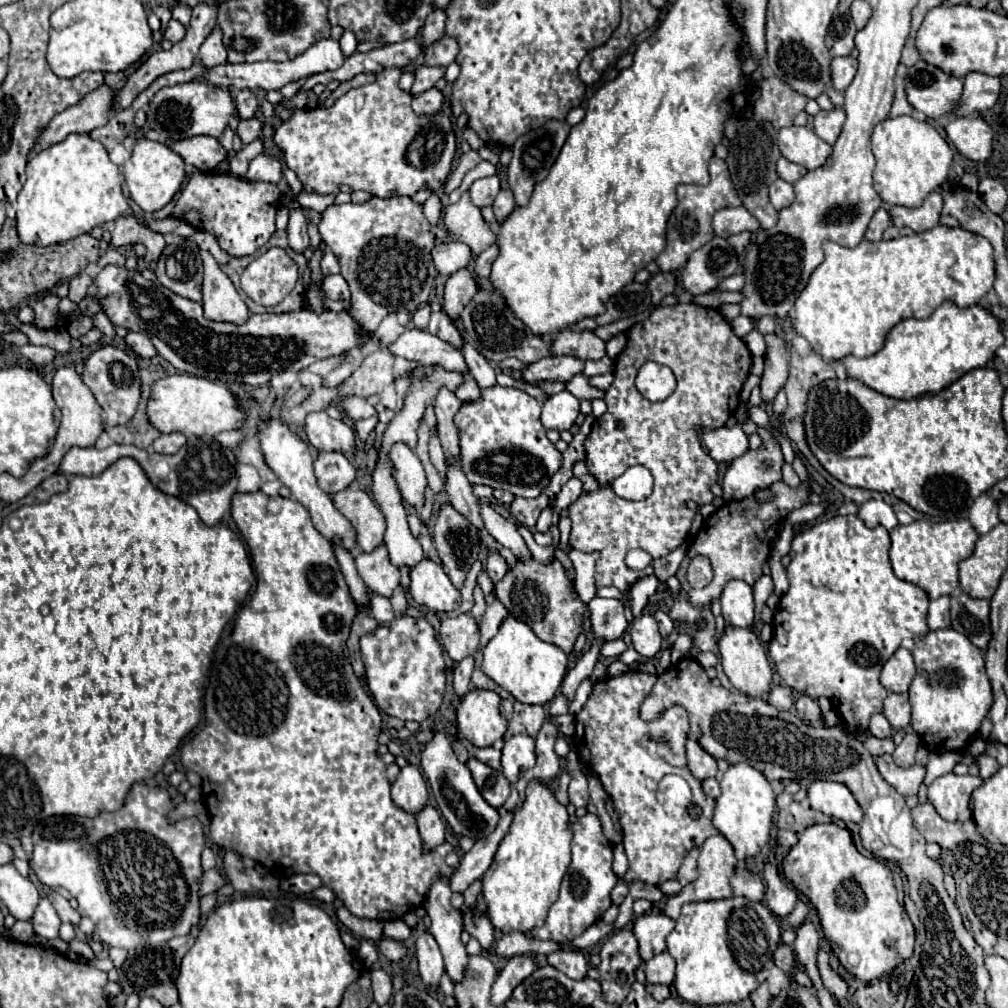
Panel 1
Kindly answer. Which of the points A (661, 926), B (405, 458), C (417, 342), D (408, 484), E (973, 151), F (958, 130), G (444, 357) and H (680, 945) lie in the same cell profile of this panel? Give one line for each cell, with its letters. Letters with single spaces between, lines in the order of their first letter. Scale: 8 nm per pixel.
A
B D
C G
E F
H

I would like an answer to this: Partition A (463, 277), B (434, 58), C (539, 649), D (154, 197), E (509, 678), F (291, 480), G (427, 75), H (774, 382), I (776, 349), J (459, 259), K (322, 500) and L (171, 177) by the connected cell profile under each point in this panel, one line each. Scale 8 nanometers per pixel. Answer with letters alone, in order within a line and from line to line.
A
B
C E
D L
F K
G
H I
J

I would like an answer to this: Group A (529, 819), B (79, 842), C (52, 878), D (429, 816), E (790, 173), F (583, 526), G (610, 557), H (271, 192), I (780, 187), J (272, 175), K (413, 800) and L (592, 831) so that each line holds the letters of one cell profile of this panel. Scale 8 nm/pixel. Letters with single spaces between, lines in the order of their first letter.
A
B C
D
E
F G
H
I
J
K
L

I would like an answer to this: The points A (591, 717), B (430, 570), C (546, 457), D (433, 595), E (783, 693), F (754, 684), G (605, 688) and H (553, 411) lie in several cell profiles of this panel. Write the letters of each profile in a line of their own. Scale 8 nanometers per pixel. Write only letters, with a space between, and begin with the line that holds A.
A G
B D
C
E
F
H

